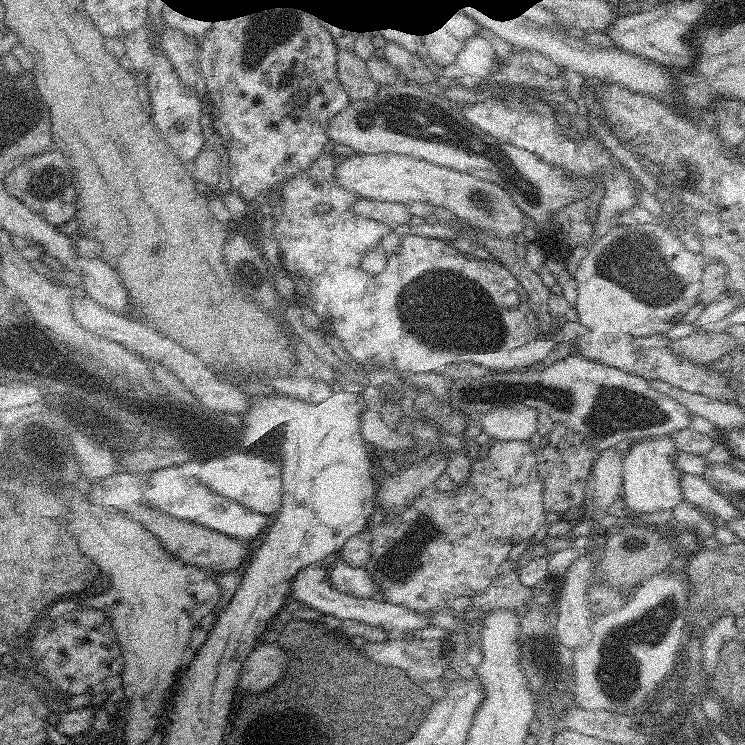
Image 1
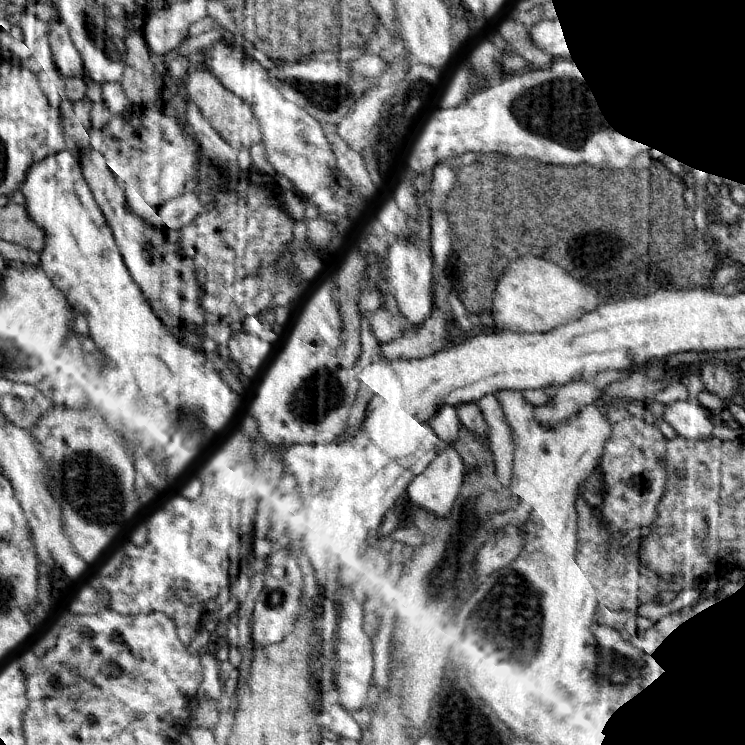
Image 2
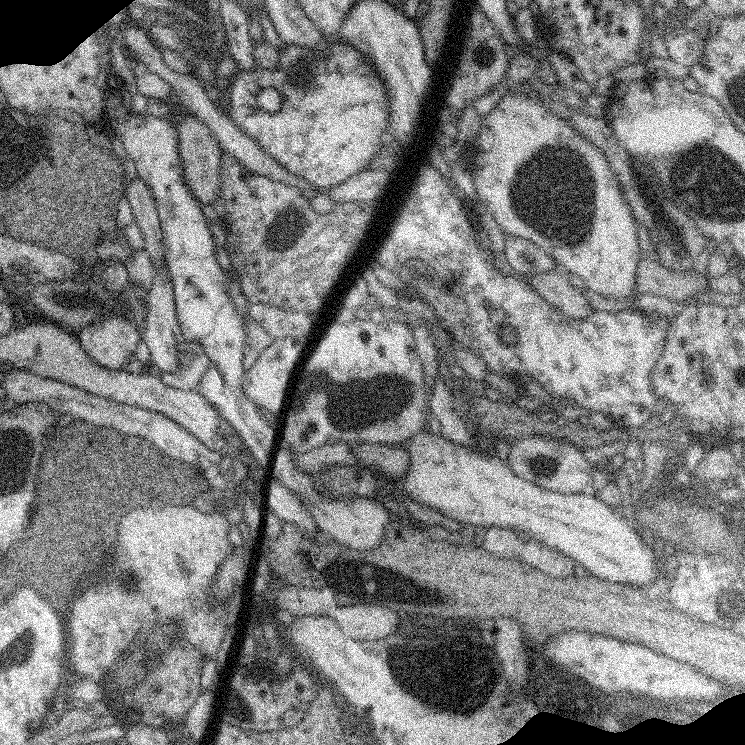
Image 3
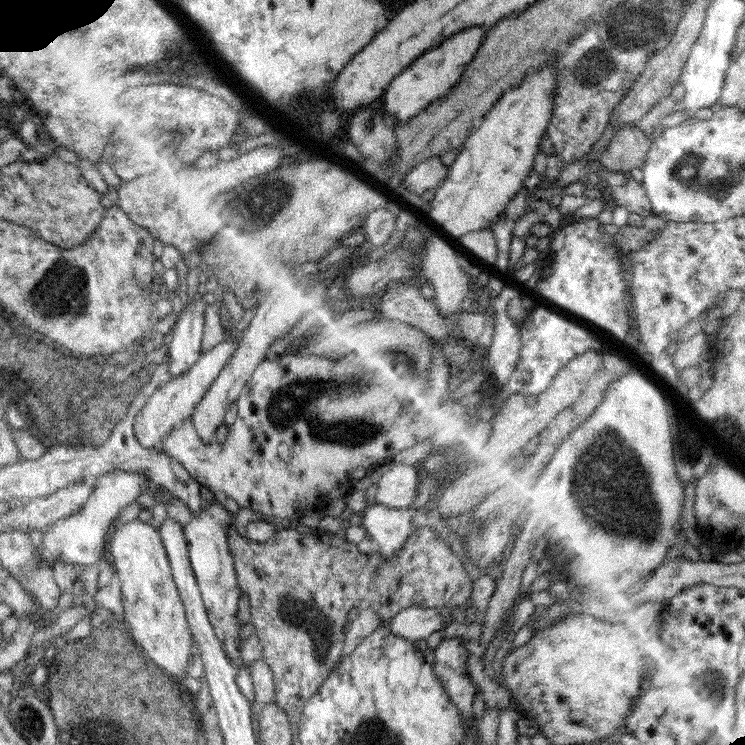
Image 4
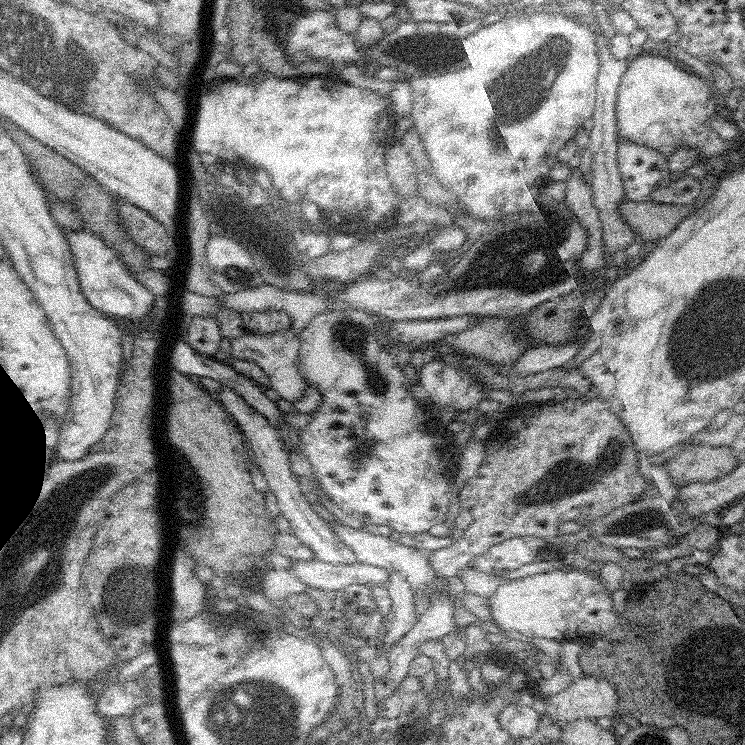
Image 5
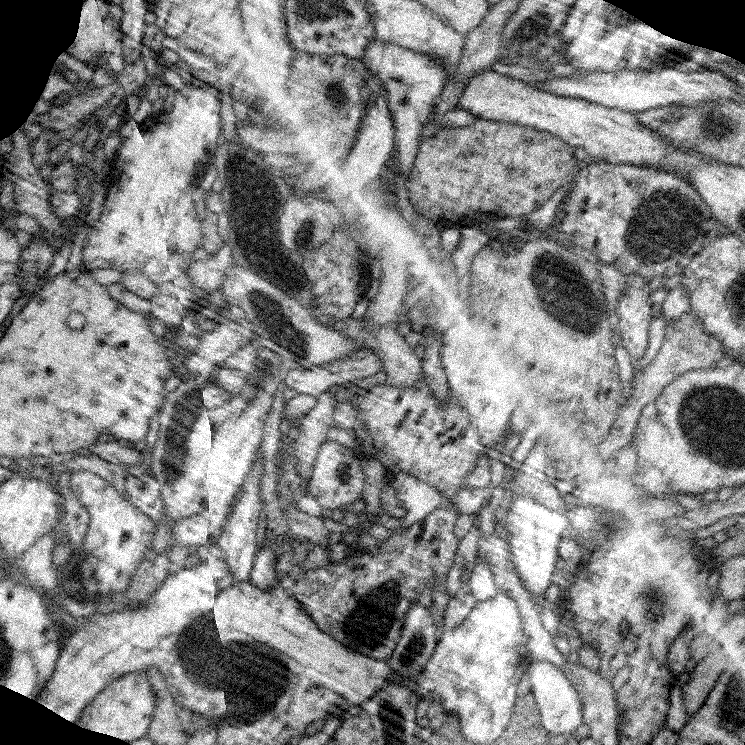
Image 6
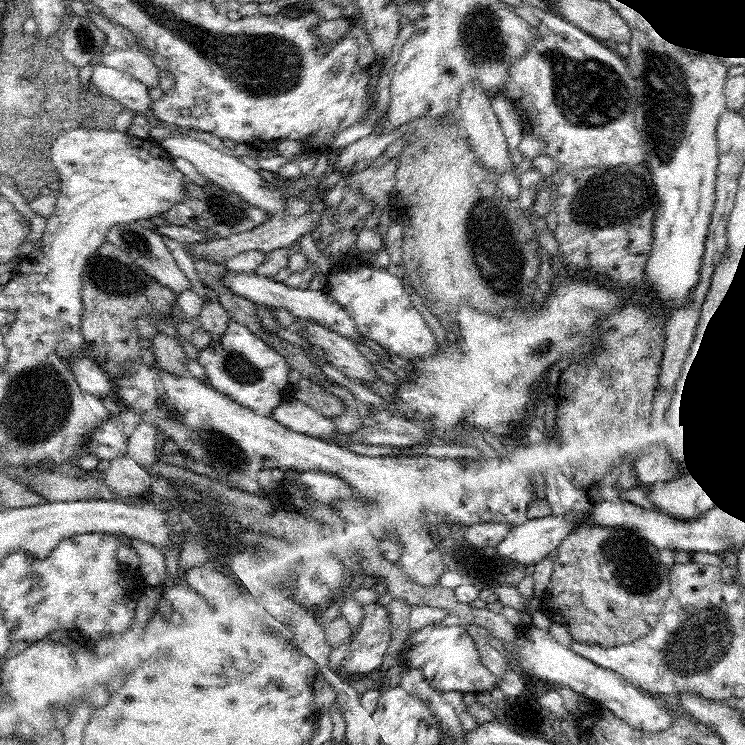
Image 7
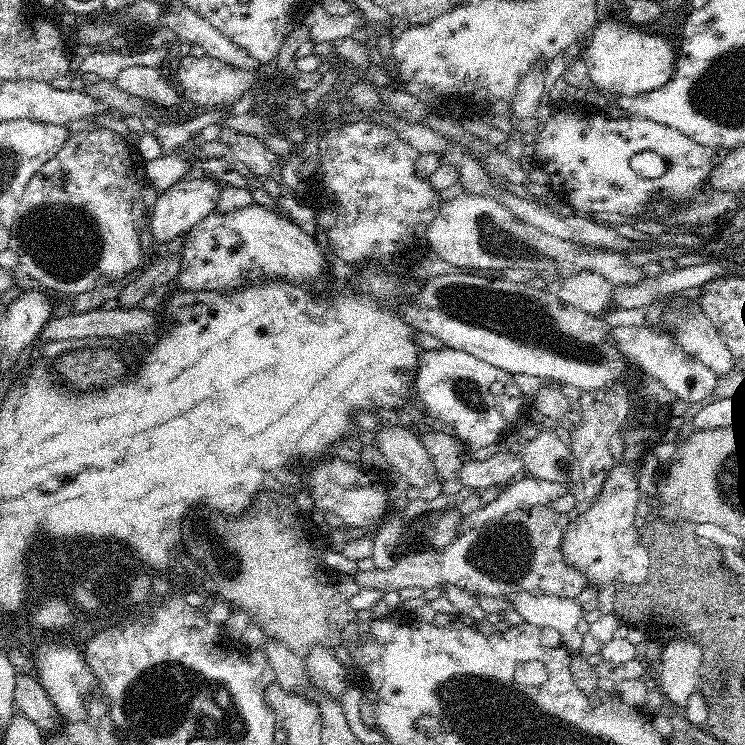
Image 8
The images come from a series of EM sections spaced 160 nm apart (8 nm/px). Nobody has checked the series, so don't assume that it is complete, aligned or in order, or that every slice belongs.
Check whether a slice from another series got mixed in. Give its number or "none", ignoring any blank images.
none

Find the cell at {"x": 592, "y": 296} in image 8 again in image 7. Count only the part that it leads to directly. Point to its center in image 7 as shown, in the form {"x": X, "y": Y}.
{"x": 124, "y": 477}

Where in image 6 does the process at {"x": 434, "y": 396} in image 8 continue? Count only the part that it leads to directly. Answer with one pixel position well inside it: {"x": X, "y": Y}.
{"x": 336, "y": 481}

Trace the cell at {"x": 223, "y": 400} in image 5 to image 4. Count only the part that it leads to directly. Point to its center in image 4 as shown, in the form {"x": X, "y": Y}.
{"x": 177, "y": 399}

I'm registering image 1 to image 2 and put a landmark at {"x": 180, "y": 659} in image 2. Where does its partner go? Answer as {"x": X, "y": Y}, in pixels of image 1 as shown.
{"x": 264, "y": 164}

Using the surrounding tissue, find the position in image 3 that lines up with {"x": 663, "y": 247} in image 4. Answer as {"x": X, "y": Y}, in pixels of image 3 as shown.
{"x": 738, "y": 391}

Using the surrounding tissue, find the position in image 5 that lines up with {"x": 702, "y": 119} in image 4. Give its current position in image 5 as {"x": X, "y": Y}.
{"x": 140, "y": 0}

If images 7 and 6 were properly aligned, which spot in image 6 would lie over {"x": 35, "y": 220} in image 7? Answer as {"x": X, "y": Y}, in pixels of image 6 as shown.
{"x": 387, "y": 722}

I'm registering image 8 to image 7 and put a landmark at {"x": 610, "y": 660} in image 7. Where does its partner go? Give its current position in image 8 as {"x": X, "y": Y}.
{"x": 64, "y": 141}

